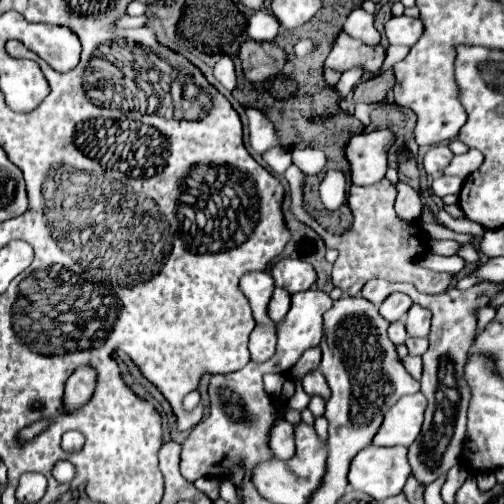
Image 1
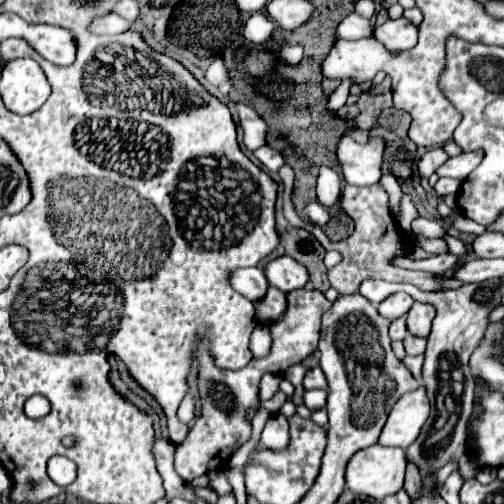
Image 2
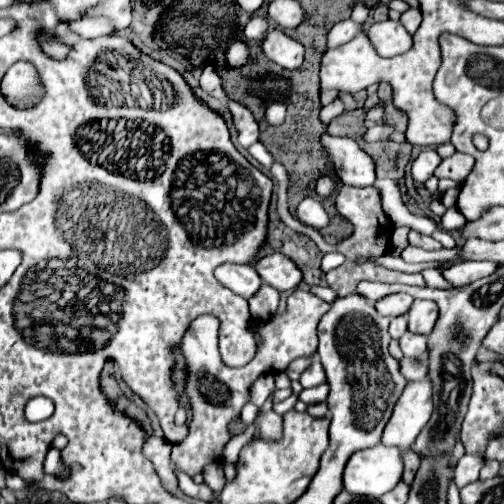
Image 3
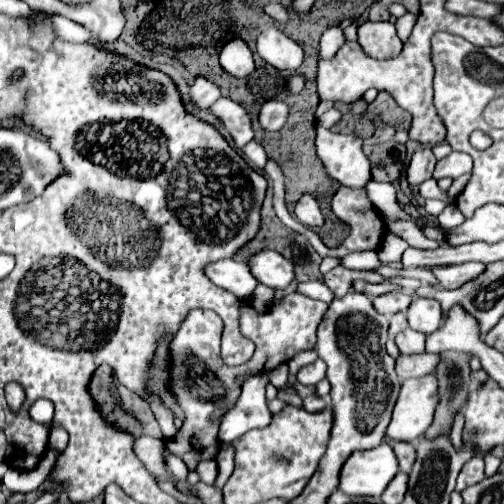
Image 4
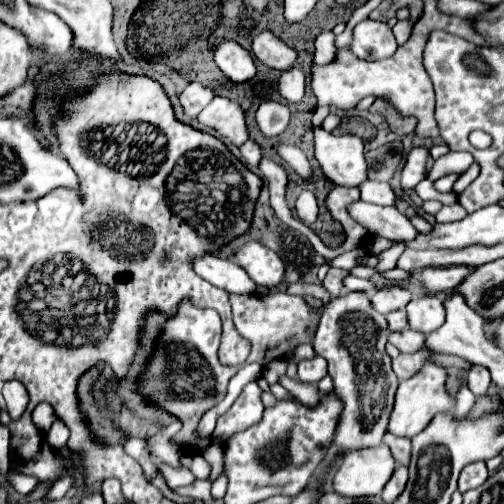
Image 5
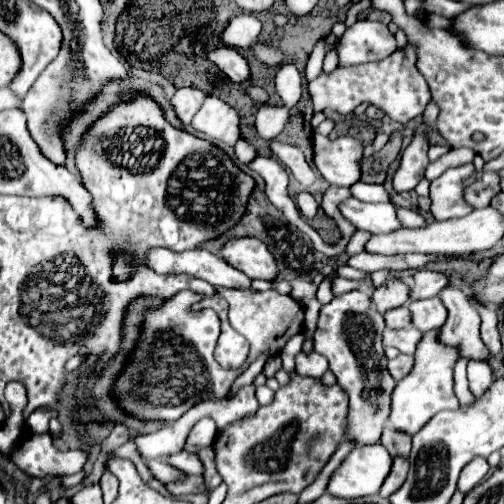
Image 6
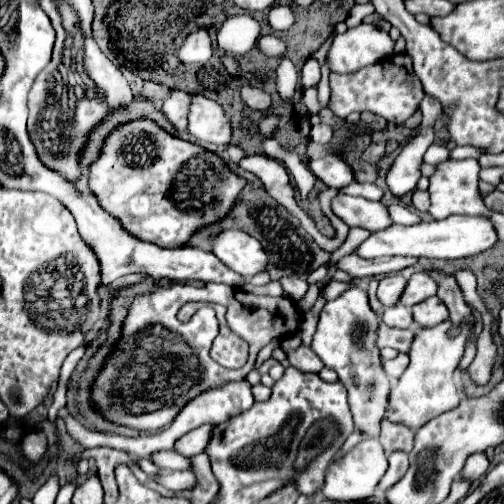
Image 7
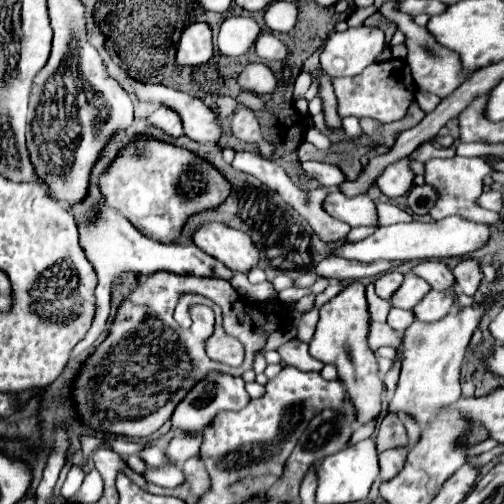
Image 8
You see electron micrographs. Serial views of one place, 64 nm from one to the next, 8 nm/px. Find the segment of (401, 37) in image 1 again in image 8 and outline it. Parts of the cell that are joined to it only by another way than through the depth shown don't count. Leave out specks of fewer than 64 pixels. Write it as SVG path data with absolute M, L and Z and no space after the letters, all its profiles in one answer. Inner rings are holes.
M368 26L348 28L346 32L332 32L328 36L328 40L324 42L322 54L320 54L320 64L334 78L336 76L356 76L366 66L370 66L382 50L384 50L384 34L382 34L382 30L368 28Z

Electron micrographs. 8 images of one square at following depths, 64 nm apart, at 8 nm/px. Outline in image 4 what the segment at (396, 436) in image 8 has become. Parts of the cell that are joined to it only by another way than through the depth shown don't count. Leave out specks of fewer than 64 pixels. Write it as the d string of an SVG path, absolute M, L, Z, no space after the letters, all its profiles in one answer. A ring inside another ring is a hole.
M386 438L386 442L392 446L392 450L394 450L396 458L398 458L400 470L402 470L402 472L410 472L410 468L412 468L412 460L416 458L414 444L412 444L412 442L400 442L400 440L392 440L392 438Z

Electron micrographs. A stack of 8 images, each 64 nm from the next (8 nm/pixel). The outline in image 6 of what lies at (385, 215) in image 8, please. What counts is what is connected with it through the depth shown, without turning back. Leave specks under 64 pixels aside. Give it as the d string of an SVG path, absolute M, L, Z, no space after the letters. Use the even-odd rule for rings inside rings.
M396 208L396 214L398 214L398 220L402 222L402 226L406 226L406 228L422 228L426 224L426 220L414 210Z

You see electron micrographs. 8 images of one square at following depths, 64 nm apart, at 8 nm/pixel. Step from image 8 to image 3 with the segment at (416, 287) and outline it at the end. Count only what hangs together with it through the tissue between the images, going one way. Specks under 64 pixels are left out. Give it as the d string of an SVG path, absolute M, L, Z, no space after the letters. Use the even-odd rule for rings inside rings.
M456 262L452 266L444 266L440 268L440 274L454 286L464 286L464 284L470 284L478 278L484 278L488 274L492 274L496 270L496 264L492 262Z

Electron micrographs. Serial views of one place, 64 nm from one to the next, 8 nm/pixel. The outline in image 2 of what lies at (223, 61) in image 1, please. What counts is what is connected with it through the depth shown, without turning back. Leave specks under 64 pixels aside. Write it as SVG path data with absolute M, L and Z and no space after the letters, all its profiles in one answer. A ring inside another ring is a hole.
M216 58L216 60L208 66L208 70L206 70L206 80L208 80L212 86L216 86L224 96L228 94L228 90L230 90L230 78L228 78L228 72L226 72L224 62L222 62L220 58Z

